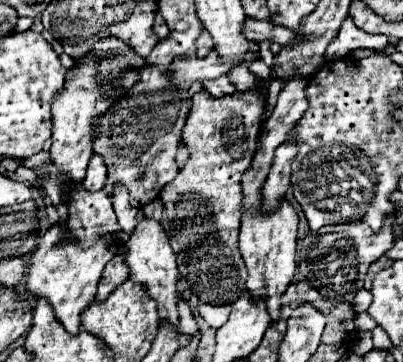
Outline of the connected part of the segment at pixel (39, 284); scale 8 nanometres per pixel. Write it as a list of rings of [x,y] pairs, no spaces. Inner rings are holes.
[[[55,224],[39,238],[39,244],[31,256],[27,288],[33,296],[47,298],[55,310],[55,318],[67,328],[67,332],[77,334],[79,326],[81,326],[79,314],[95,298],[101,272],[103,272],[105,264],[117,252],[119,252],[119,244],[113,236],[99,238],[99,242],[93,242],[93,246],[83,248],[79,240],[71,238],[69,234],[63,234],[61,224]]]

